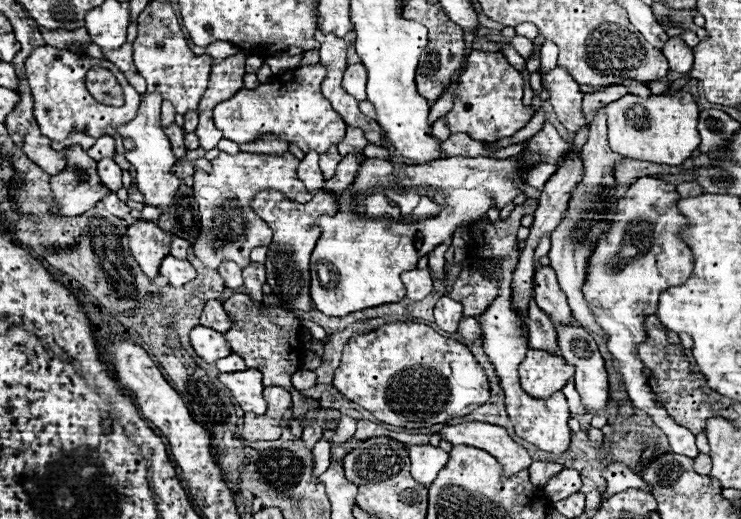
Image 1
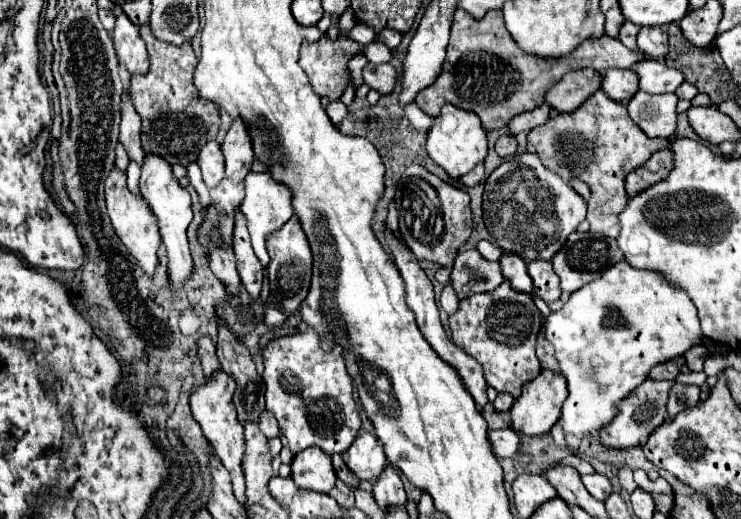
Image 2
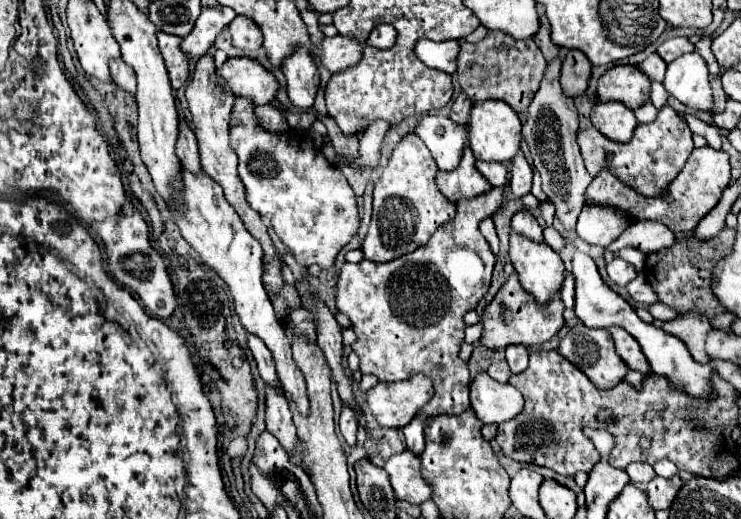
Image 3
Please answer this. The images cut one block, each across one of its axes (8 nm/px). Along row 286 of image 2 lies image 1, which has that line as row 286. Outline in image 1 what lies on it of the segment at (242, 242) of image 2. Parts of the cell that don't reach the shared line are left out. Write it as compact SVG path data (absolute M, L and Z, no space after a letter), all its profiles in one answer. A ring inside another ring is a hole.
M258 262L248 264L242 270L242 276L244 276L244 286L246 286L248 294L252 296L252 300L258 306L262 306L262 284L266 282L266 268L264 268L264 264L258 264Z

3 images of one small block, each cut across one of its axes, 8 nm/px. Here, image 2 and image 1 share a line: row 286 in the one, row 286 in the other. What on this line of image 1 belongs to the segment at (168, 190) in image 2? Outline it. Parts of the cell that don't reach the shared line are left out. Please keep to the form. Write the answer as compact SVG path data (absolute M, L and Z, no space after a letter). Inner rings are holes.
M166 256L162 260L160 274L166 276L170 280L170 286L176 286L176 288L180 288L196 278L196 270L192 268L192 264L188 260L178 260L174 256Z

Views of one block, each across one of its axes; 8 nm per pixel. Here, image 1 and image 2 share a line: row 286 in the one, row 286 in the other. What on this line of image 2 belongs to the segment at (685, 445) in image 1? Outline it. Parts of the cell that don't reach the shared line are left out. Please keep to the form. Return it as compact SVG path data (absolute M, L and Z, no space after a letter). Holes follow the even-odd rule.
M622 260L598 280L588 282L582 290L576 290L560 312L546 318L546 338L556 350L560 372L566 376L570 392L562 406L564 432L578 438L592 438L614 418L616 404L646 380L654 364L686 354L686 350L694 344L700 344L702 330L696 306L686 294L682 294L682 290L672 288L660 274L638 270Z

